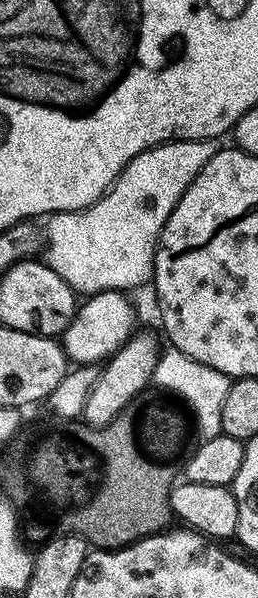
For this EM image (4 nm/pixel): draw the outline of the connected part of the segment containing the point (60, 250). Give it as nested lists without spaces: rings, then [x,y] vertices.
[[[215,139],[167,141],[135,156],[107,192],[89,208],[79,209],[77,212],[54,213],[46,218],[44,264],[65,279],[76,294],[83,297],[111,289],[131,291],[131,288],[146,280],[148,282],[154,272],[160,232],[172,214],[173,207],[180,201],[189,183],[197,179],[201,167],[205,167],[205,163],[209,163],[209,159],[213,159],[213,155],[217,155],[220,148],[220,142]]]

